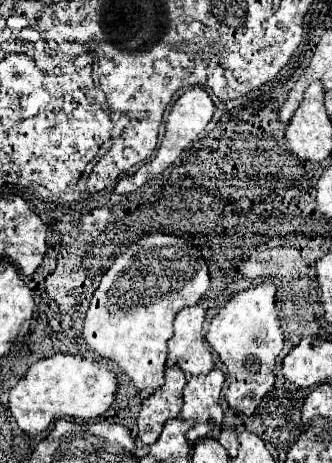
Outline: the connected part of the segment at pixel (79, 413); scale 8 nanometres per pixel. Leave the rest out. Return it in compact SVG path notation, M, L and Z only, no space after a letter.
M54 354L28 368L26 376L22 376L18 384L10 390L8 408L18 426L26 434L34 436L44 432L48 424L56 418L88 422L104 414L112 406L114 394L116 374L110 368L90 362L82 356Z

